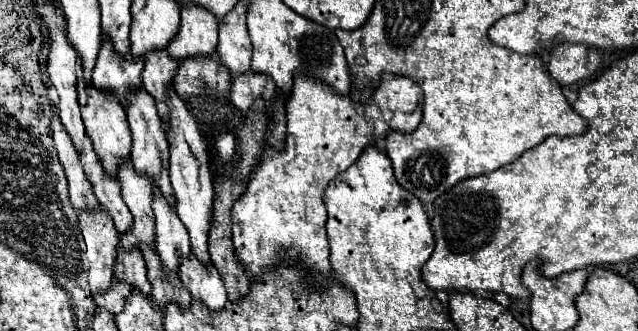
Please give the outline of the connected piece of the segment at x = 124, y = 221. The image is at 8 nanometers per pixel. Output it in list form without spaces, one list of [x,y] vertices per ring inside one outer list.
[[[87,137],[83,139],[81,163],[83,163],[83,169],[85,169],[91,185],[93,185],[93,191],[95,191],[99,203],[113,217],[117,231],[125,233],[131,227],[133,217],[131,217],[127,205],[121,199],[119,179],[111,179],[107,175],[107,171],[103,171],[103,167],[99,167],[99,159],[95,159],[95,151],[91,151],[91,139],[87,139]]]

